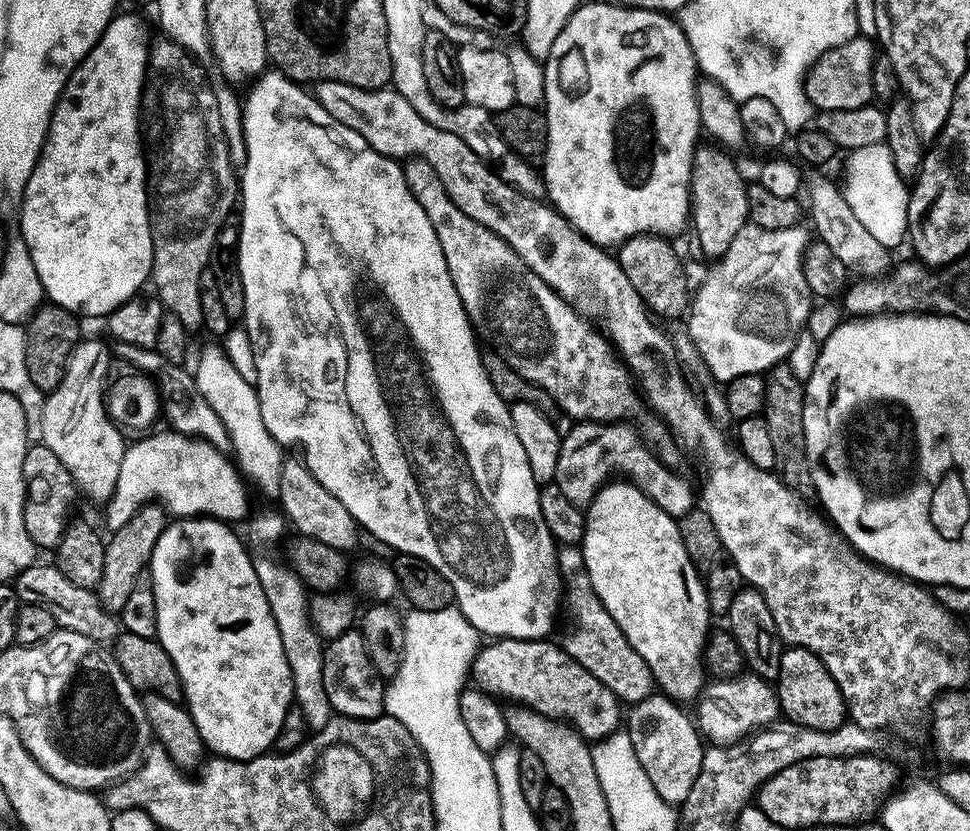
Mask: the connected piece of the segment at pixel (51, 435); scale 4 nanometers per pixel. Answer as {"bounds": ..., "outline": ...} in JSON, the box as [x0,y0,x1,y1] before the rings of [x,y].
{"bounds":[38,339,126,501],"outline":[[[81,339],[72,352],[68,360],[68,368],[64,371],[62,382],[55,390],[47,393],[44,402],[44,417],[40,419],[38,429],[42,434],[42,442],[66,466],[66,470],[72,475],[72,480],[81,493],[84,492],[92,500],[111,501],[116,493],[116,483],[118,482],[120,471],[122,470],[122,460],[126,440],[123,440],[121,429],[117,427],[111,416],[108,415],[106,407],[106,381],[108,379],[108,348],[100,340]]]}

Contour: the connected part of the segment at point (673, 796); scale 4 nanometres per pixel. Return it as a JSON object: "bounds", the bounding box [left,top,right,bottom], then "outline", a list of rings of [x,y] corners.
{"bounds":[626,694,705,806],"outline":[[[653,694],[635,701],[628,712],[626,731],[632,739],[634,754],[642,762],[642,770],[658,790],[661,798],[674,806],[683,804],[698,770],[702,766],[705,745],[697,725],[683,712],[677,701],[663,695]]]}

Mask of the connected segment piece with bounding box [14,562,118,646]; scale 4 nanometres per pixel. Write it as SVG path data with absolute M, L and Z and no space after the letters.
M37 562L20 573L14 581L17 601L33 604L34 606L46 606L50 614L56 620L61 629L78 634L86 634L86 638L96 641L104 646L115 641L118 635L118 620L111 612L105 612L100 605L100 599L91 588L74 586L66 574L62 574L51 563Z

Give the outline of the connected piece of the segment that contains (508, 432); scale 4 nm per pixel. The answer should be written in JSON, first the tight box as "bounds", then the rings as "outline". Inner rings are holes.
{"bounds":[238,70,562,642],"outline":[[[268,70],[263,73],[251,85],[252,93],[248,96],[248,101],[245,99],[242,104],[242,129],[244,128],[244,176],[239,177],[238,180],[238,196],[242,201],[242,208],[244,204],[244,213],[238,217],[238,223],[240,226],[240,242],[238,245],[238,253],[240,252],[240,265],[238,265],[238,271],[240,277],[242,278],[242,286],[244,287],[244,314],[242,317],[243,327],[248,329],[248,337],[252,343],[252,349],[254,350],[254,362],[256,363],[256,378],[254,382],[272,382],[272,384],[254,384],[256,394],[260,397],[260,409],[263,412],[263,421],[266,422],[267,429],[270,430],[270,434],[274,437],[277,442],[285,442],[284,440],[300,440],[300,444],[304,447],[304,453],[302,453],[302,459],[305,464],[308,465],[309,470],[318,478],[318,482],[322,482],[322,486],[326,486],[326,490],[330,490],[330,494],[334,498],[338,498],[338,502],[342,502],[342,506],[346,506],[348,513],[352,515],[355,514],[356,510],[364,510],[364,504],[370,506],[370,502],[376,502],[382,500],[380,496],[380,490],[386,488],[386,478],[384,478],[384,468],[380,466],[380,458],[376,456],[376,448],[374,448],[374,442],[372,438],[376,438],[376,434],[370,432],[370,428],[366,426],[366,420],[364,420],[364,414],[362,410],[358,408],[358,394],[352,394],[352,390],[372,390],[372,402],[380,406],[380,414],[386,416],[386,422],[390,424],[390,432],[392,432],[392,438],[394,442],[398,444],[398,450],[400,450],[400,458],[402,458],[402,472],[406,472],[406,476],[410,478],[410,486],[414,488],[414,500],[416,500],[416,510],[414,510],[414,518],[416,524],[422,524],[422,526],[416,526],[416,528],[426,528],[426,534],[430,534],[432,538],[432,544],[434,544],[434,554],[436,558],[430,561],[430,566],[434,566],[434,570],[438,570],[446,578],[446,582],[450,582],[450,586],[454,586],[454,594],[456,595],[454,604],[455,607],[460,609],[460,613],[465,616],[469,622],[476,628],[477,632],[483,634],[488,638],[507,638],[509,641],[515,642],[517,640],[543,640],[545,638],[551,637],[552,627],[556,624],[556,615],[561,615],[562,612],[562,571],[560,569],[560,557],[558,555],[558,545],[556,539],[550,534],[550,530],[546,526],[546,522],[542,518],[542,506],[540,505],[540,490],[541,485],[537,484],[534,474],[530,474],[530,462],[526,462],[526,450],[522,450],[522,442],[518,442],[518,434],[514,434],[512,429],[512,414],[509,405],[505,404],[502,398],[498,398],[498,394],[494,394],[494,386],[490,386],[490,378],[486,374],[484,369],[484,364],[482,361],[482,352],[479,352],[476,344],[478,345],[478,336],[474,331],[471,322],[468,320],[468,315],[466,310],[462,306],[462,302],[458,298],[458,290],[454,286],[454,282],[450,278],[450,270],[446,266],[446,258],[442,254],[442,246],[438,242],[438,234],[434,234],[434,226],[430,226],[430,218],[426,218],[426,210],[422,210],[422,206],[414,198],[414,194],[408,189],[408,184],[404,181],[404,169],[393,157],[384,156],[381,152],[374,151],[373,148],[368,147],[366,138],[362,138],[362,134],[358,134],[354,130],[350,130],[350,126],[346,126],[342,122],[338,122],[334,117],[329,116],[327,110],[324,109],[324,105],[316,99],[315,95],[311,91],[303,92],[301,85],[297,81],[288,79],[287,76],[282,72],[277,72],[275,70]],[[300,336],[306,336],[308,344],[308,350],[314,352],[312,356],[308,356],[302,364],[302,368],[290,368],[286,366],[286,384],[284,384],[284,390],[280,390],[280,382],[282,380],[276,380],[276,376],[280,376],[280,370],[278,366],[282,364],[282,358],[288,356],[290,352],[290,344],[292,342],[298,342],[302,344],[298,338]]]}

